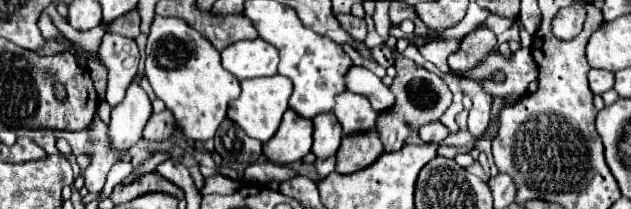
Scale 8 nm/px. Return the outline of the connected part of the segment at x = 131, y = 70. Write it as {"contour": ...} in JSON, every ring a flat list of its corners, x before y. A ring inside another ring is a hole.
{"contour":[[104,34,98,54,110,70,110,94,106,94,106,102,110,108,114,108,116,102,124,98,126,88,138,72,138,46,132,38,124,38,120,34]]}

